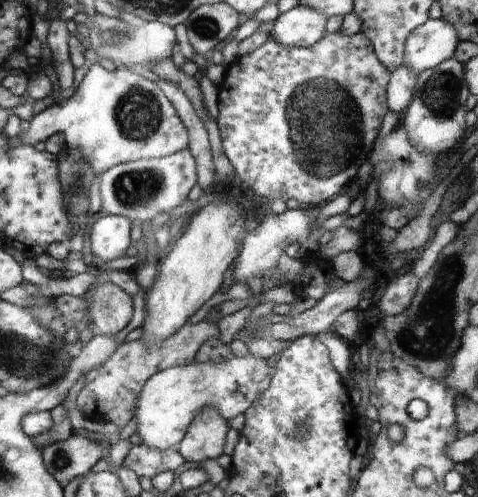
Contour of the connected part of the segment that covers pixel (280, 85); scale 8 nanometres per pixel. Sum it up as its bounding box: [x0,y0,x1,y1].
[216,32,391,208]

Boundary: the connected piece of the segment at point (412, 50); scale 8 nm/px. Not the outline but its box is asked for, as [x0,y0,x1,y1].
[405,19,460,76]

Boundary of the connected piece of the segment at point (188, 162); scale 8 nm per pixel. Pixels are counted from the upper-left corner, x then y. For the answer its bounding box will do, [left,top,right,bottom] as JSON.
[92,148,197,222]

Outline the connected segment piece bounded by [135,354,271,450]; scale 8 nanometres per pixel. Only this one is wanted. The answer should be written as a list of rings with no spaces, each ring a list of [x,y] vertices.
[[[248,354],[230,360],[210,360],[206,363],[192,361],[188,366],[175,366],[153,374],[142,387],[138,395],[135,408],[137,430],[142,444],[156,450],[171,449],[174,444],[178,444],[187,433],[188,425],[192,419],[207,406],[217,408],[217,411],[227,421],[248,410],[258,394],[263,393],[270,382],[270,366],[264,362],[263,358]]]

